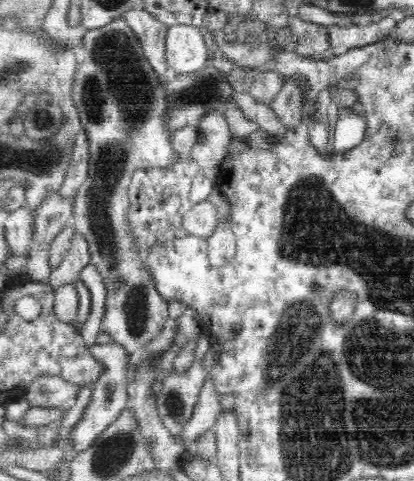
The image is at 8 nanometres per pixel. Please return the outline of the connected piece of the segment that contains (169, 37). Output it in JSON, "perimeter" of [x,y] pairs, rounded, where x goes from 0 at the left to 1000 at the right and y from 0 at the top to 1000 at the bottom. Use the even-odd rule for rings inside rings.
{"perimeter":[[[430,48],[408,54],[399,79],[403,135],[428,156],[488,146],[507,131],[510,112],[483,60]]]}

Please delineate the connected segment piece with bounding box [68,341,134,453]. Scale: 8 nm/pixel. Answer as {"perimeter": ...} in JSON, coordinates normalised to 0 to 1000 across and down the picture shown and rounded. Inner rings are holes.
{"perimeter":[[[273,709],[242,717],[237,713],[222,715],[215,723],[217,734],[227,740],[227,746],[237,748],[246,757],[249,778],[244,786],[222,800],[225,815],[193,877],[174,890],[174,898],[164,902],[169,909],[171,931],[184,942],[208,936],[222,921],[232,917],[251,894],[261,892],[261,886],[271,884],[285,871],[287,861],[312,842],[312,825],[307,805],[314,798],[316,753],[324,742],[304,734],[304,726]]]}

